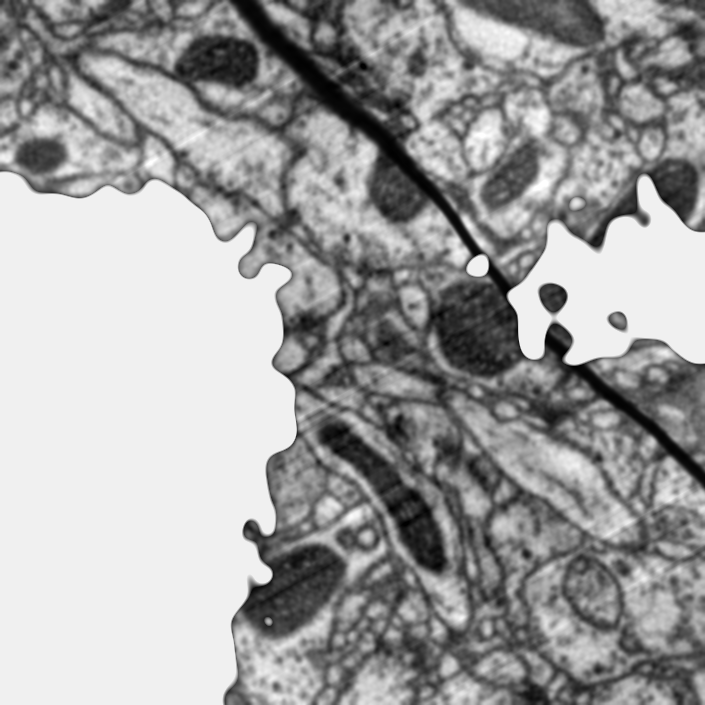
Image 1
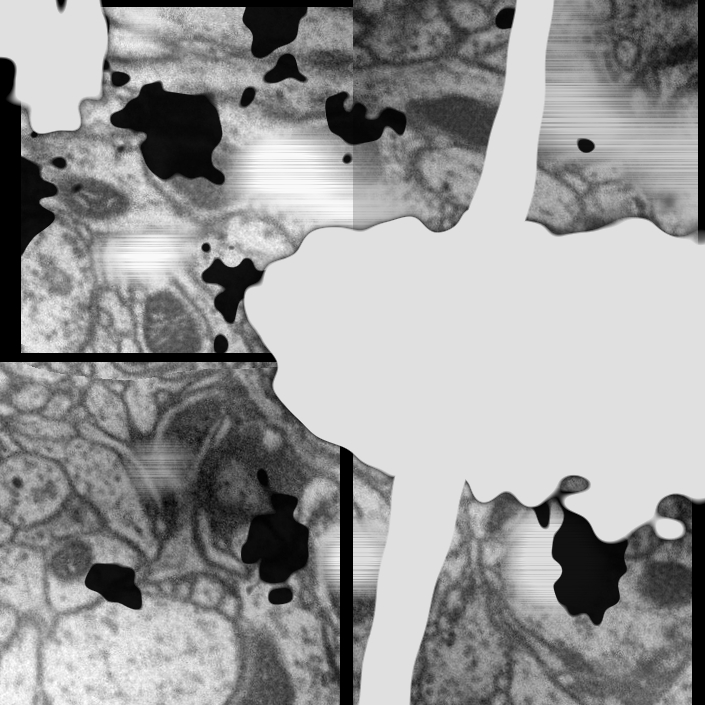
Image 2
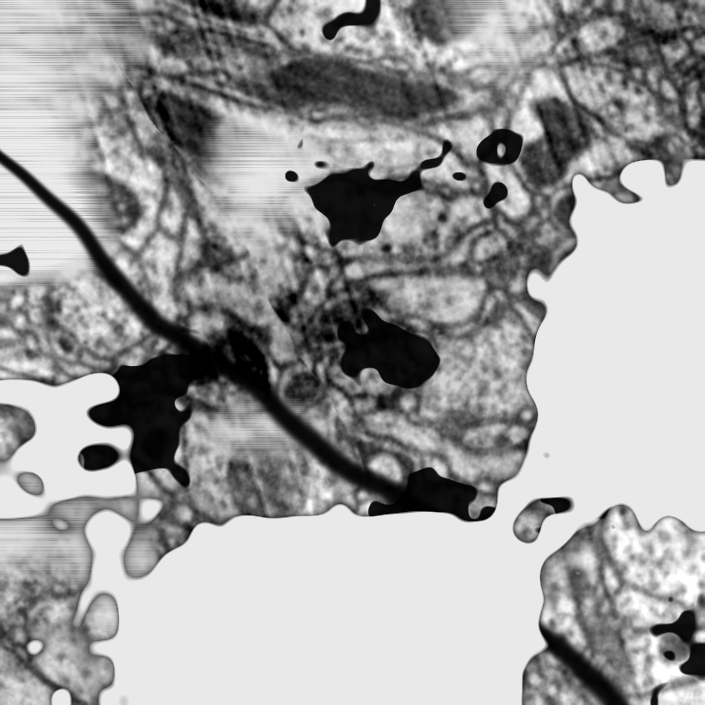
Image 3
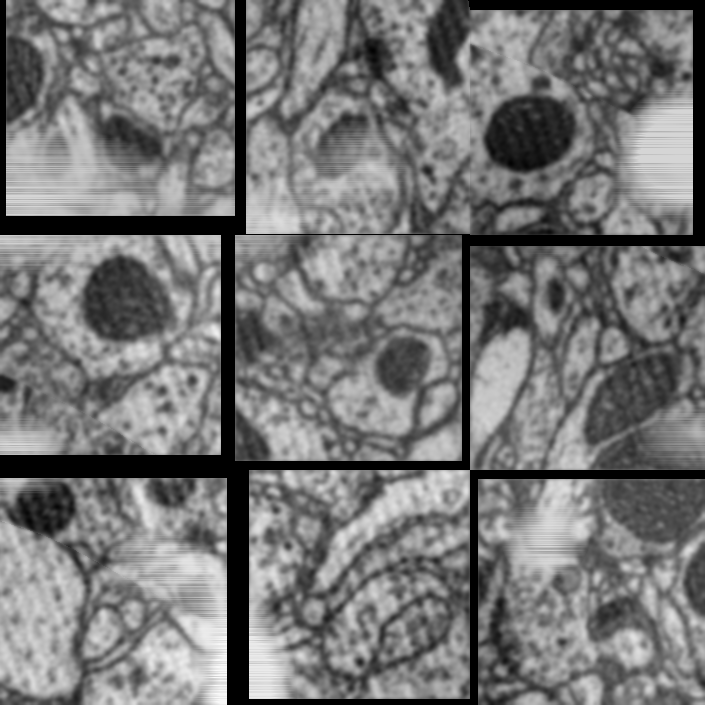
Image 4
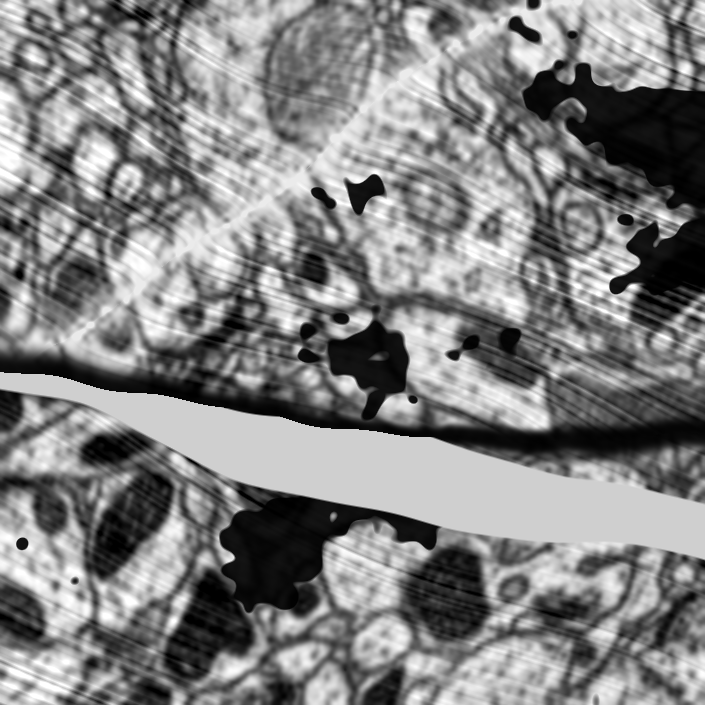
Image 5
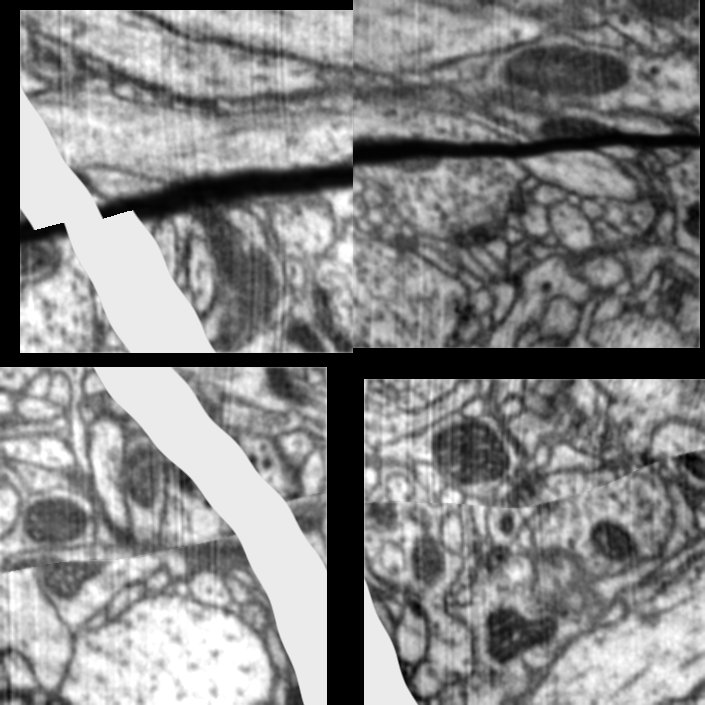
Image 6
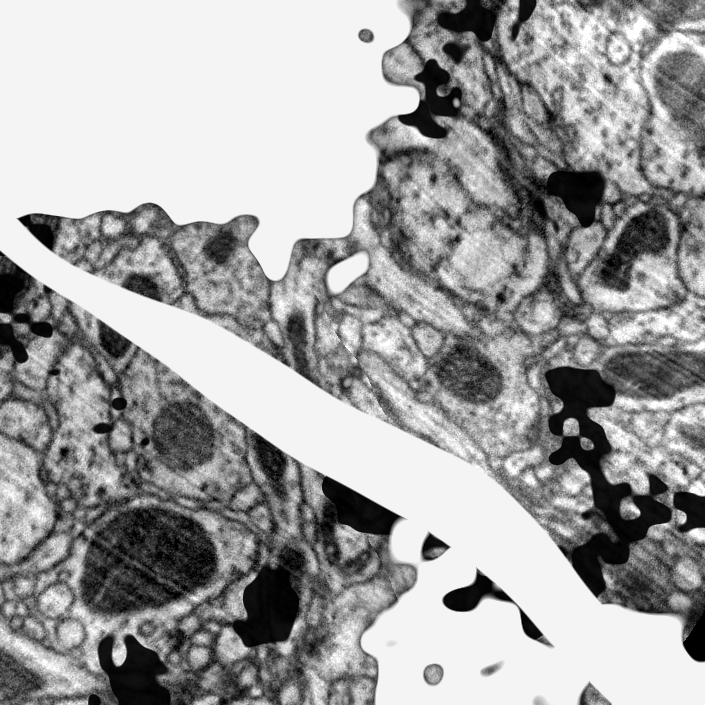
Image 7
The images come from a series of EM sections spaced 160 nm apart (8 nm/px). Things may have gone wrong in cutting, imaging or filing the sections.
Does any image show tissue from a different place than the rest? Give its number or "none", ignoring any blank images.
5

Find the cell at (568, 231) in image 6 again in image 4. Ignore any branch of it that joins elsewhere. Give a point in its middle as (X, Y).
(626, 229)

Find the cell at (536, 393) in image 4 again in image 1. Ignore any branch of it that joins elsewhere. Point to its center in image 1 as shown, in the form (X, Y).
(426, 428)

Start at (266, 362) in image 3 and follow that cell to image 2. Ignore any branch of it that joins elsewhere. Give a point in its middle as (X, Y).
(169, 330)

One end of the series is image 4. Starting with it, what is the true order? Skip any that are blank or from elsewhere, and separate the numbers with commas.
4, 1, 7, 3, 2, 6

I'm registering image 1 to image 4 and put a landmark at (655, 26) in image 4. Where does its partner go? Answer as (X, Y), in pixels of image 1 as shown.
(309, 25)

